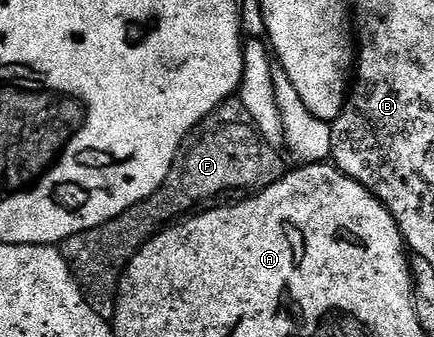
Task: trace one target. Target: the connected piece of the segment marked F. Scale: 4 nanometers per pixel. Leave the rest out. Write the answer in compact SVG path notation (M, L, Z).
M239 99L226 100L215 108L197 128L189 132L184 147L172 163L166 182L153 196L130 206L130 210L118 214L118 218L63 241L63 258L72 277L84 288L84 297L94 314L111 321L116 312L120 279L128 269L128 262L134 254L138 254L145 242L173 222L212 208L236 204L274 186L274 182L283 178L286 171L285 157L280 157L280 154L270 146L270 142L266 142L266 138L262 138L254 118L250 118L250 110L246 110Z

